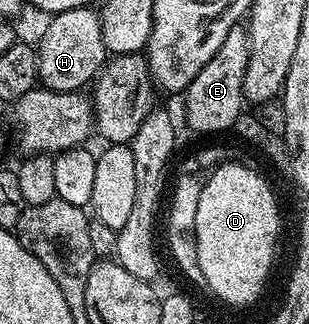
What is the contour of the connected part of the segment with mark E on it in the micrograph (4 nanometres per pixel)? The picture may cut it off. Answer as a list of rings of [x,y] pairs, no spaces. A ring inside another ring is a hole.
[[[235,26],[228,34],[224,46],[212,54],[212,62],[192,78],[186,88],[186,120],[194,132],[227,132],[232,129],[238,115],[244,112],[242,95],[242,79],[248,66],[248,46],[246,45],[246,29]]]

